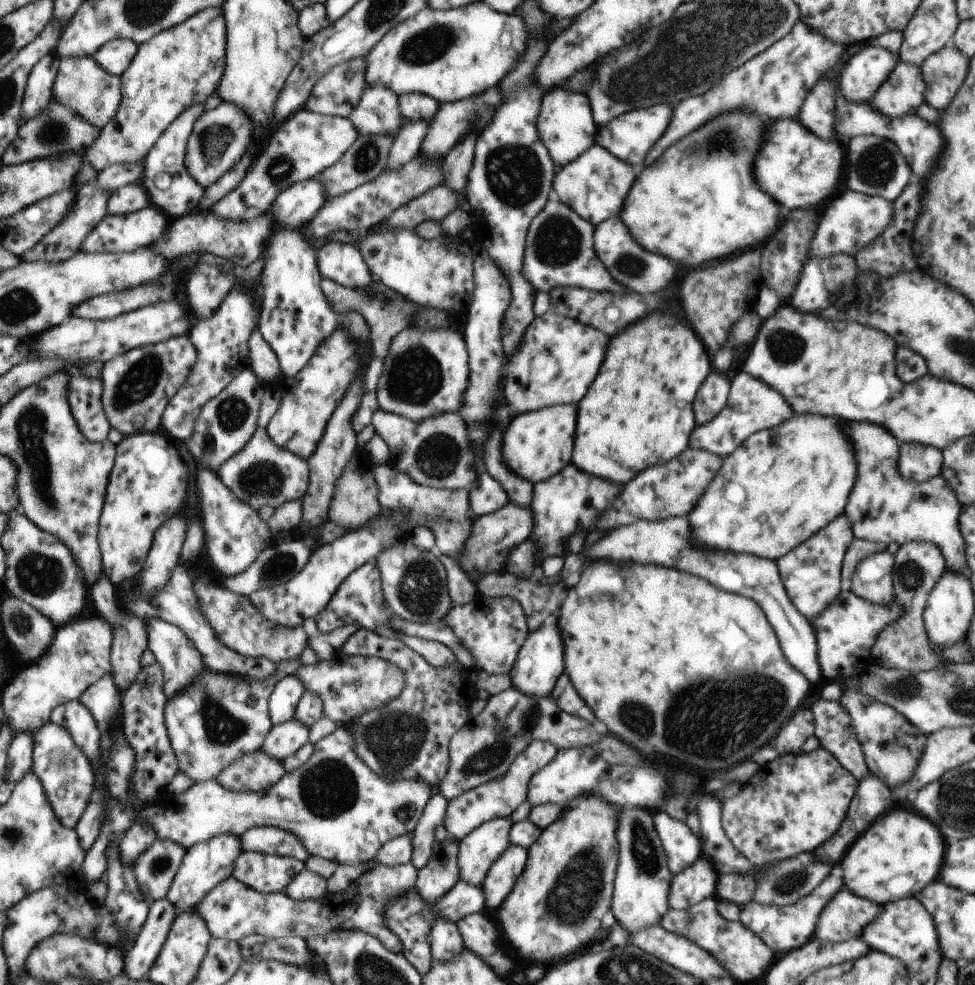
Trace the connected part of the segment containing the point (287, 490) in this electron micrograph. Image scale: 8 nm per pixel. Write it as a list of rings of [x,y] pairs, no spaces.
[[[267,384],[266,394],[263,396],[262,409],[259,411],[258,430],[251,442],[231,456],[226,463],[217,470],[220,480],[234,494],[255,511],[262,506],[272,506],[277,509],[288,501],[301,500],[309,485],[309,464],[308,461],[287,448],[280,448],[274,444],[267,431],[270,419],[276,414],[281,403],[281,392]]]

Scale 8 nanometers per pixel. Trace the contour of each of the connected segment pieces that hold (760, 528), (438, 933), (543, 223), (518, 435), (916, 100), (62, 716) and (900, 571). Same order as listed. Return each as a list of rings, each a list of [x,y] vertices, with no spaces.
[[[792,416],[784,424],[760,430],[744,441],[734,454],[724,458],[724,466],[710,482],[706,494],[688,516],[694,544],[704,544],[708,550],[748,552],[768,560],[778,560],[820,528],[828,526],[836,516],[844,514],[844,506],[856,482],[854,448],[842,428],[842,420],[834,416]]]
[[[435,919],[429,943],[434,961],[452,961],[466,950],[457,924],[444,919]]]
[[[553,195],[530,223],[525,242],[525,258],[521,272],[537,293],[549,293],[556,287],[590,288],[604,292],[622,292],[624,288],[612,280],[597,257],[593,245],[595,225],[578,216],[568,205]]]
[[[552,406],[516,415],[507,424],[503,434],[504,440],[501,444],[503,462],[516,476],[529,480],[533,485],[548,480],[570,462],[574,448],[574,432],[576,432],[574,406]]]
[[[898,60],[896,68],[868,104],[890,118],[916,115],[918,107],[925,102],[926,89],[921,67]]]
[[[79,700],[64,703],[56,707],[50,722],[63,725],[71,732],[75,743],[79,745],[94,765],[96,775],[99,765],[99,740],[102,730],[98,727],[91,710]]]
[[[912,541],[900,546],[895,555],[892,576],[894,600],[904,612],[894,623],[883,628],[872,645],[871,655],[878,665],[907,671],[931,671],[938,668],[947,670],[942,668],[945,660],[941,659],[938,650],[931,645],[923,623],[923,612],[929,594],[947,570],[945,558],[941,554],[940,548],[929,542]]]

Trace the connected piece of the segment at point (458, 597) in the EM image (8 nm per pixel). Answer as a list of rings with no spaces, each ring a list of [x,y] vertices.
[[[434,549],[431,551],[442,562],[446,568],[446,581],[448,587],[448,595],[452,602],[456,605],[465,605],[475,600],[475,586],[466,573],[461,569],[461,566],[455,563],[452,558],[449,558]]]

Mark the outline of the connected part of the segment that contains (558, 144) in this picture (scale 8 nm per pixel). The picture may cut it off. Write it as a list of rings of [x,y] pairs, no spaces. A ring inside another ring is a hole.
[[[554,88],[544,94],[538,116],[538,136],[548,148],[556,168],[575,161],[582,152],[586,152],[594,144],[597,124],[594,124],[593,112],[588,97],[582,93]]]

